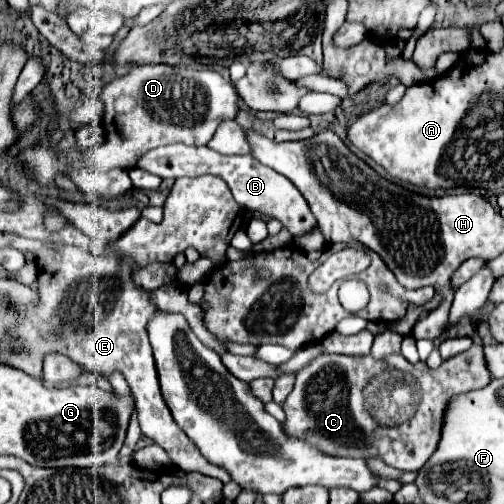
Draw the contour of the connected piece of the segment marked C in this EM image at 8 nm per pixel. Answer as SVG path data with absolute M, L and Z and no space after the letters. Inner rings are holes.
M474 344L470 350L444 360L436 370L426 366L426 372L416 372L416 366L408 364L402 356L392 356L384 362L376 362L372 356L348 358L338 354L320 354L296 374L294 390L282 406L286 412L284 432L310 440L316 448L332 456L378 456L392 468L418 472L420 466L424 466L436 450L436 442L440 440L442 414L448 400L460 392L484 388L490 380L492 378L488 376L488 368L484 366L480 344ZM390 368L400 368L402 372L410 372L416 378L416 382L420 384L420 402L414 416L410 416L408 420L396 426L380 428L380 424L364 408L364 388L370 384L372 376Z

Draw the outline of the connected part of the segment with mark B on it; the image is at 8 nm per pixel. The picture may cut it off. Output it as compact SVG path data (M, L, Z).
M170 144L170 146L160 146L150 150L148 154L144 154L138 160L138 168L152 172L160 178L182 178L182 176L190 176L190 178L198 178L204 174L212 174L222 178L228 188L234 194L234 200L250 210L262 212L268 218L276 218L282 222L282 226L296 238L296 236L304 236L308 232L312 232L314 228L318 228L316 218L312 216L312 210L308 206L308 202L304 200L304 196L300 194L300 190L296 190L296 186L282 174L278 174L276 170L256 162L256 158L252 158L250 154L244 156L224 156L218 154L214 150L210 150L208 146L184 146L184 144Z

